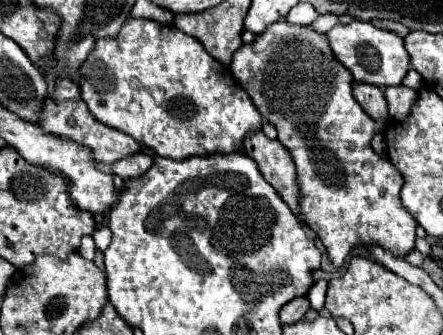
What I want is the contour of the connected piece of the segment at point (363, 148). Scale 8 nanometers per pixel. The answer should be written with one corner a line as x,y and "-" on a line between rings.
276,21
266,27
264,33
256,35
250,45
242,45
234,53
230,71
238,85
246,89
258,113
276,127
278,141
288,149
296,165
296,181
300,187
300,217
304,225
320,237
336,267
342,267
348,253
360,245
378,245
394,257
404,257
414,249
418,223
400,201
404,179
386,157
380,157
370,147
370,139
376,133
376,121
370,119
352,97
354,77
334,57
326,35
314,31
310,25

